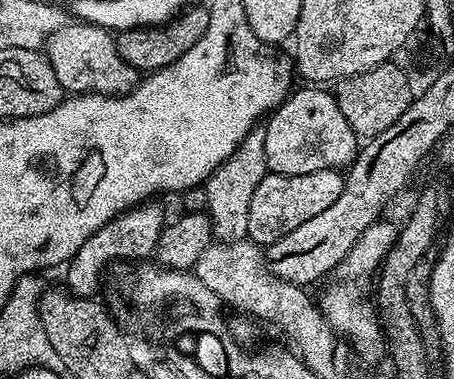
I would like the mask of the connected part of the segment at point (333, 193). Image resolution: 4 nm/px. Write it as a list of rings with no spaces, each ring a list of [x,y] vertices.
[[[337,169],[312,171],[308,175],[288,175],[267,172],[264,179],[260,179],[260,187],[252,195],[252,203],[248,206],[248,231],[247,238],[256,245],[268,247],[288,231],[296,231],[308,219],[320,215],[340,199],[340,191],[344,191],[345,176]]]

